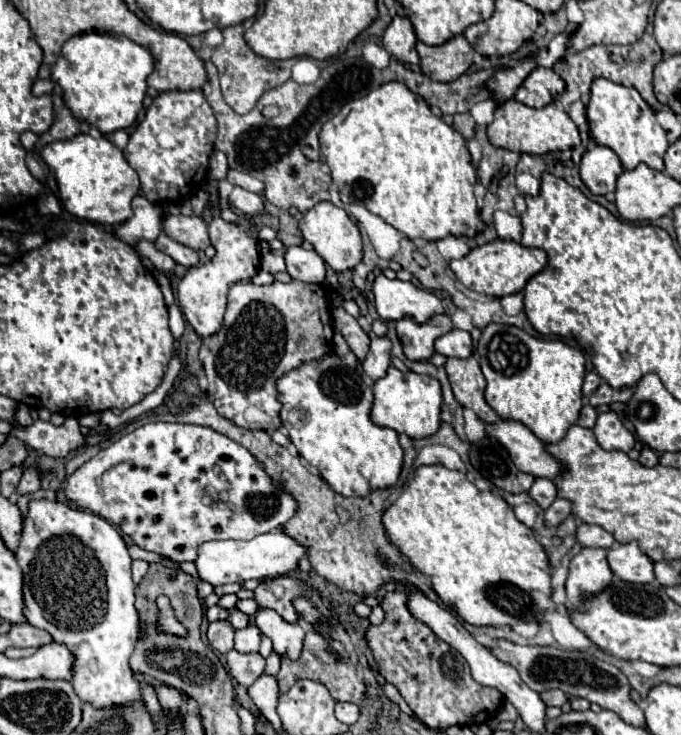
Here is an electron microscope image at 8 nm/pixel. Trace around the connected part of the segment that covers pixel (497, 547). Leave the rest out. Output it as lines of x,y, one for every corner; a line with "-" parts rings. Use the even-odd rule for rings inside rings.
426,465
426,467
418,467
414,469
414,479
402,487
398,499
394,503
388,505
386,513
382,515
382,523
384,523
384,529
386,529
386,535
388,539
392,541
392,545
396,545
400,549
400,553
420,571
420,573
426,573
430,583
432,583
432,589
438,593
438,597
452,609
456,611
466,623
472,623
472,625
508,625
512,627
514,623
518,621
542,621
544,613
546,611
552,611
556,609
554,601
550,599
550,565
548,565
548,555
544,551
544,547
536,541
532,529
528,529
524,523
520,523
512,511
512,507
498,495
490,493
490,491
480,491
476,489
474,483
470,483
466,479
466,473
460,473
460,471
452,471
444,465

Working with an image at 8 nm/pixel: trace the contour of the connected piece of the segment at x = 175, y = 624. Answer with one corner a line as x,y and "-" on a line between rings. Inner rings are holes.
160,595
156,599
156,605
158,605
158,611
160,611
160,617
156,621
156,627
158,631
166,633
166,635
176,635
176,637
186,637
186,627
176,619
174,615
174,609
170,605
170,599
166,595

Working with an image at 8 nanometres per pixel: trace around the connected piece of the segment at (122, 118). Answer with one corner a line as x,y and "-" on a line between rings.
82,33
64,43
50,79
60,85
64,103
78,121
86,121
108,135
136,123
146,95
146,77
152,69
150,51
124,35

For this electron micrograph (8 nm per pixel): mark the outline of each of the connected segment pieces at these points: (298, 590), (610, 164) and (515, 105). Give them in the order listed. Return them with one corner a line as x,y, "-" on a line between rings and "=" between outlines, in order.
290,577
264,579
254,589
254,599
258,601
260,607
274,609
284,621
298,623
298,613
294,611
292,599
298,597
298,595
304,595
302,587
306,587
306,583
290,579
=
596,145
582,155
580,179
594,195
608,195
616,187
618,175
624,171
618,155
608,147
=
508,99
494,111
494,121
488,125
488,139
494,147
510,149
516,153
530,153
530,155
544,155
550,151
564,151
580,145
578,127
566,115
566,111
558,109
554,103
548,103
542,109
532,109
516,99

